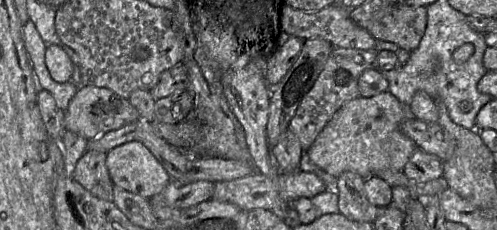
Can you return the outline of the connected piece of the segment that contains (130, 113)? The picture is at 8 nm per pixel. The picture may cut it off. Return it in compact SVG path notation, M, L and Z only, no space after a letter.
M78 86L78 91L70 101L65 111L64 129L72 131L90 140L105 134L108 131L117 130L140 118L138 110L128 101L114 91L98 86Z

